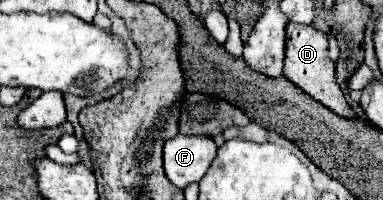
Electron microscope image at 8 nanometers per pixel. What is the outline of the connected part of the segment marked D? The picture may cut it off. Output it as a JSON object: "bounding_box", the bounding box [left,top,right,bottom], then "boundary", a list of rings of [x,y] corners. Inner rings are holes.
{"bounding_box":[284,22,356,118],"boundary":[[[290,22],[286,26],[286,60],[284,60],[284,76],[310,94],[314,100],[322,102],[326,108],[336,112],[342,118],[356,118],[350,104],[344,100],[340,86],[336,84],[334,62],[328,58],[328,38],[324,32],[314,26],[304,26],[298,22]]]}

